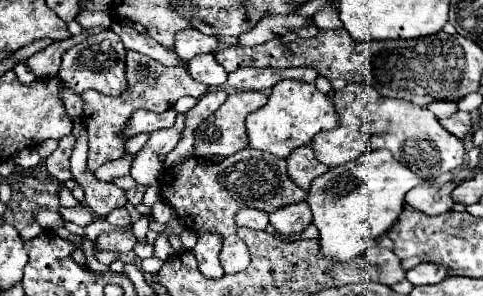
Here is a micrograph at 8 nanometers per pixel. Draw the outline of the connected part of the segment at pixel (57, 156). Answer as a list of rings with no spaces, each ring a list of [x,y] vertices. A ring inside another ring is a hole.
[[[72,134],[64,136],[64,138],[58,140],[58,148],[46,158],[48,174],[54,176],[62,184],[72,178],[72,174],[70,174],[70,154],[72,154],[74,144],[76,144],[76,138]]]

